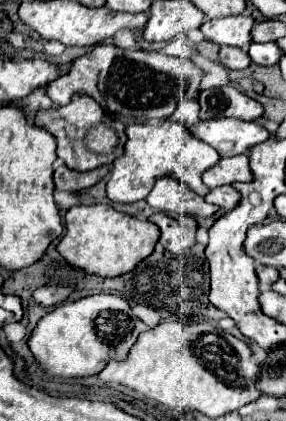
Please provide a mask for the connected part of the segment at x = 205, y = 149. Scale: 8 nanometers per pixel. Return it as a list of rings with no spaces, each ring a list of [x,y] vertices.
[[[166,118],[160,122],[128,124],[126,134],[128,134],[126,152],[124,156],[114,160],[114,170],[106,184],[106,194],[110,200],[114,202],[144,200],[150,194],[154,180],[160,176],[174,176],[196,194],[200,196],[208,194],[208,186],[204,186],[202,182],[202,172],[214,166],[220,160],[220,154],[206,142],[200,142],[200,138],[196,138],[178,120]]]

